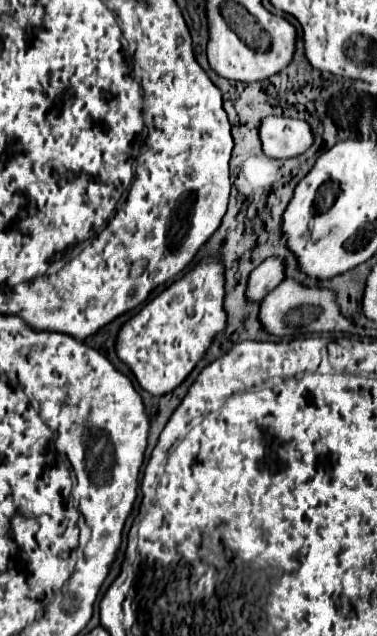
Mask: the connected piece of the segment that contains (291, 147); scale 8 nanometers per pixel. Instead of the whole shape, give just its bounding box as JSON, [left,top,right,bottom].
[259,115,313,159]

